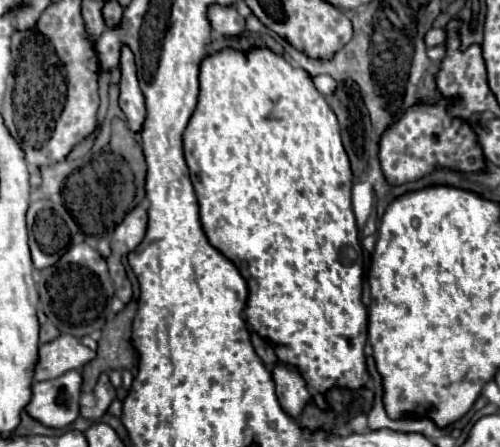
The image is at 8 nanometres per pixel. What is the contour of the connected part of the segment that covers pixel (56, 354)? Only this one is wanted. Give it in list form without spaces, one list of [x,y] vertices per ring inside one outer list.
[[[59,335],[57,339],[39,345],[39,365],[35,369],[35,381],[55,379],[65,371],[79,369],[95,357],[95,351],[85,347],[73,335]]]

